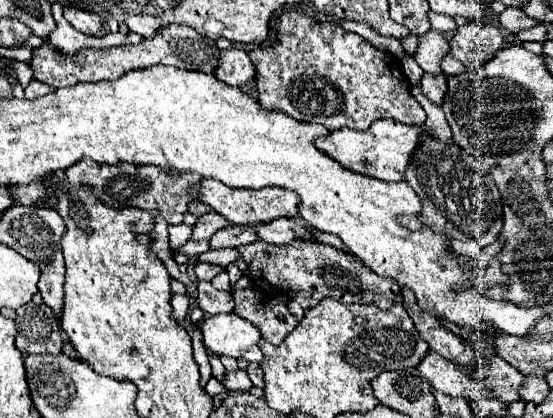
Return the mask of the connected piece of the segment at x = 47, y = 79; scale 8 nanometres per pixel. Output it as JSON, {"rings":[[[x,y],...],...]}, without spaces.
{"rings":[[[166,25],[158,31],[152,39],[144,39],[138,45],[124,45],[124,47],[110,47],[110,49],[82,49],[74,57],[60,55],[50,41],[46,41],[42,47],[34,49],[34,57],[30,61],[30,67],[34,71],[34,77],[42,83],[48,83],[52,87],[68,87],[78,81],[102,81],[102,79],[118,79],[120,75],[126,75],[132,69],[146,69],[154,65],[176,65],[186,67],[194,71],[214,73],[218,67],[220,49],[216,47],[214,39],[198,35],[188,25]]]}

